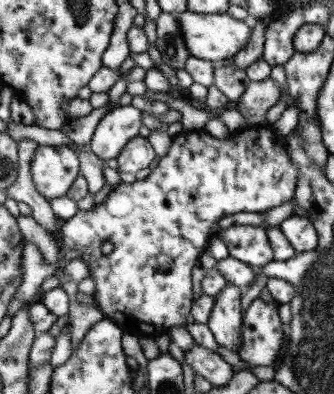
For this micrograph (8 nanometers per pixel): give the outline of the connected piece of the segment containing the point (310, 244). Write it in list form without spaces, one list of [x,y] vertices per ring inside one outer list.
[[[293,214],[279,223],[277,228],[289,241],[295,253],[303,253],[316,248],[317,233],[308,218]]]

